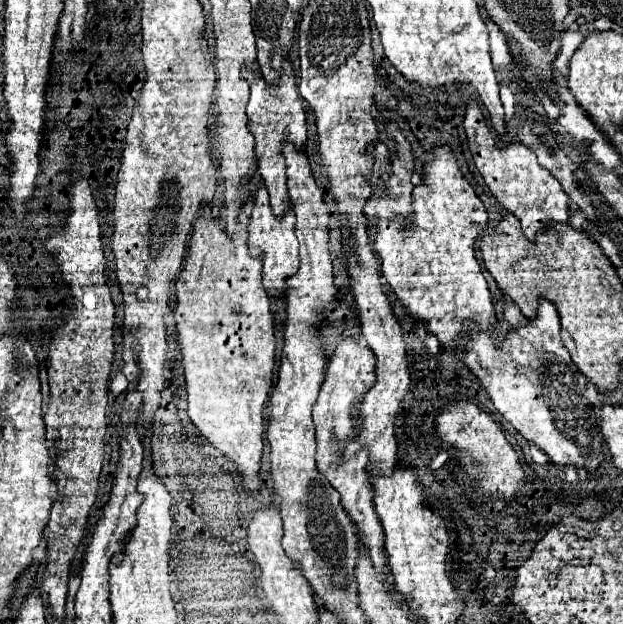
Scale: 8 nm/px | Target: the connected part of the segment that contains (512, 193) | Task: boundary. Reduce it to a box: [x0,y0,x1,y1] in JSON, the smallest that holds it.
[463,101,569,241]

